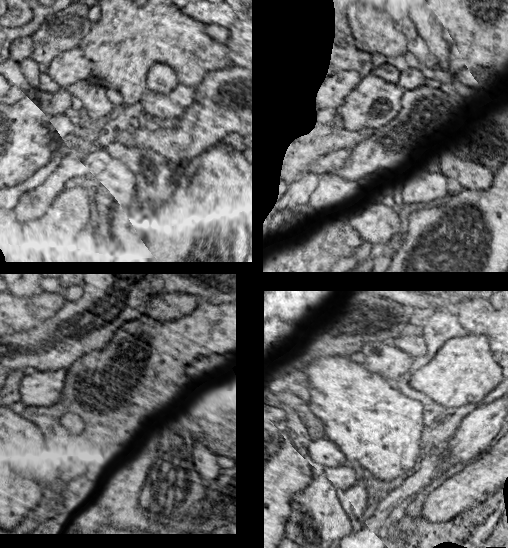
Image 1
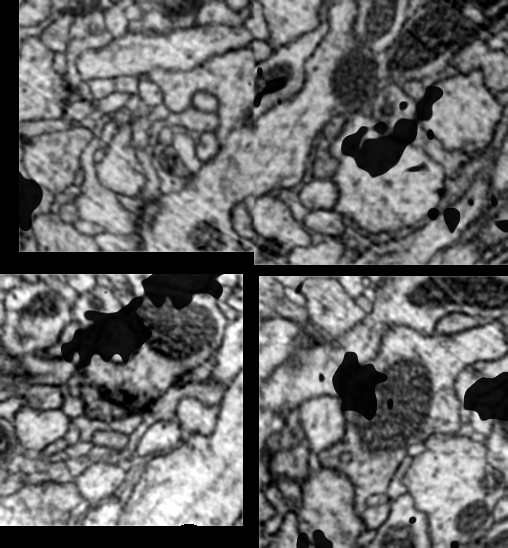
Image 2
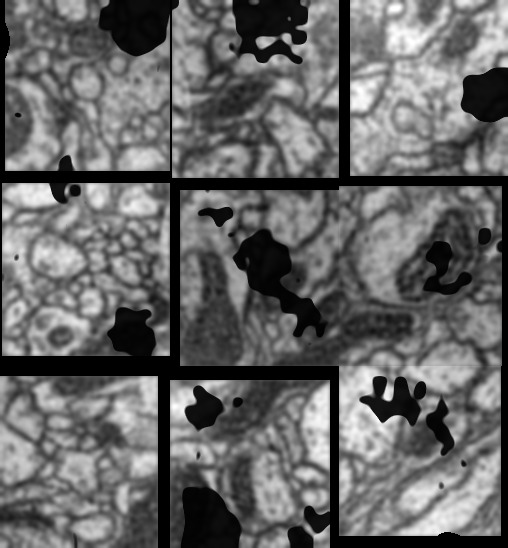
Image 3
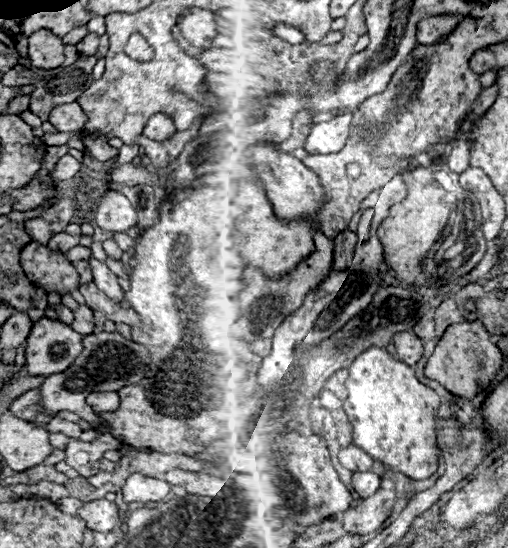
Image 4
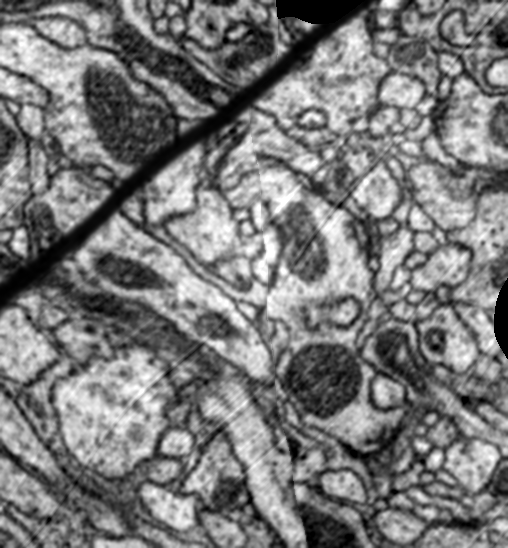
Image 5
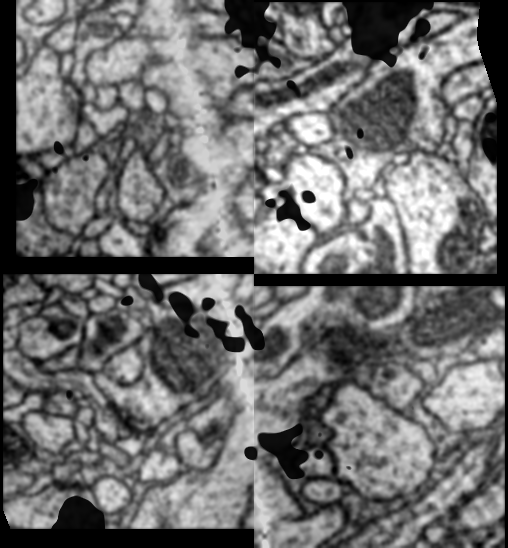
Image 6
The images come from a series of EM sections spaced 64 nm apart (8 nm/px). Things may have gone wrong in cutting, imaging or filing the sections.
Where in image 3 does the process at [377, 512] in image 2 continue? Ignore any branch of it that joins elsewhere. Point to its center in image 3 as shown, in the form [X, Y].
[345, 224]

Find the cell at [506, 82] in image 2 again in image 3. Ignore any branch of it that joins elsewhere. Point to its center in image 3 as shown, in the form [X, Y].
[485, 324]

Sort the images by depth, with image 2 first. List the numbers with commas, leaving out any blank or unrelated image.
2, 6, 5, 1, 4, 3

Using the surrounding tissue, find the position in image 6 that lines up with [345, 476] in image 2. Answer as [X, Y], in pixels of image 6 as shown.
[334, 167]

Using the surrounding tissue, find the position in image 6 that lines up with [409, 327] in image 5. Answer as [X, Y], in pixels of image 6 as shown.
[94, 316]

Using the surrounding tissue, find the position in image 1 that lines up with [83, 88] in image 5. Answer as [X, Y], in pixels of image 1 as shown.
[148, 358]

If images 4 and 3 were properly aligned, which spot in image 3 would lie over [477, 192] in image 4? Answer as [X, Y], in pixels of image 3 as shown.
[471, 199]

